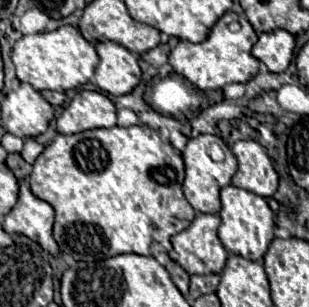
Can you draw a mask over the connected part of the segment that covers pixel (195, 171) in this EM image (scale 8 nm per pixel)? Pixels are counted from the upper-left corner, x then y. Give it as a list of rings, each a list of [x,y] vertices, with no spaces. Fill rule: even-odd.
[[[198,135],[194,139],[188,141],[184,153],[182,153],[182,159],[184,159],[184,165],[186,165],[186,179],[182,183],[182,189],[184,189],[184,197],[188,199],[188,203],[200,211],[200,213],[218,213],[220,211],[220,189],[230,185],[236,169],[238,169],[238,163],[236,163],[236,157],[232,155],[230,147],[216,135]],[[210,143],[218,143],[222,147],[222,151],[226,153],[224,161],[212,161],[210,155],[208,155],[208,145]]]

